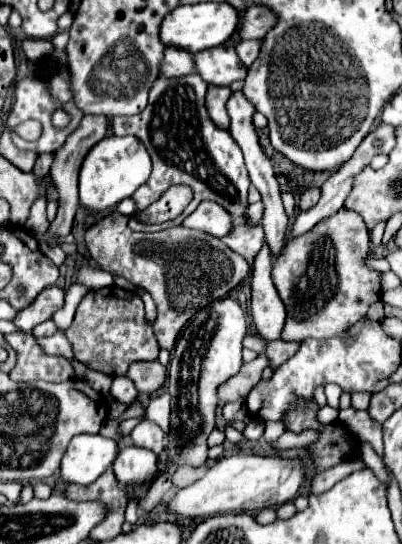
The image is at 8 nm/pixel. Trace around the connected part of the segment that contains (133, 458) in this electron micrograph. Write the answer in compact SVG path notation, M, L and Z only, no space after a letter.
M123 446L113 462L115 478L121 486L137 486L147 478L153 478L157 470L157 454L137 446Z

